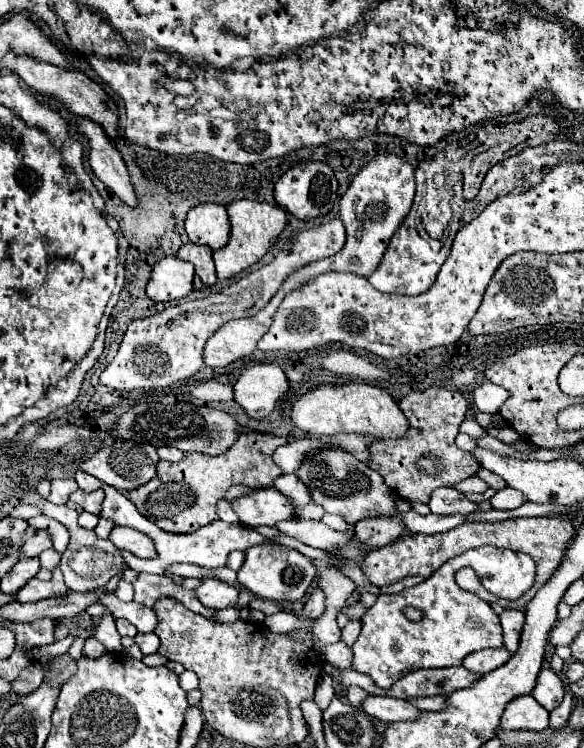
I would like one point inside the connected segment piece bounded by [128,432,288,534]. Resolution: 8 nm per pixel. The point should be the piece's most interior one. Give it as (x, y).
(181, 498)

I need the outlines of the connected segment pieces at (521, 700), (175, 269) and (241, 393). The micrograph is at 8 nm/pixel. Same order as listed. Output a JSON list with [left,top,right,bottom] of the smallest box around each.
[[500,696,548,732],[146,256,194,302],[234,364,288,418]]

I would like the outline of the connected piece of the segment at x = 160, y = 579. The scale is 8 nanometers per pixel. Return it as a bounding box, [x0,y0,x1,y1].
[134,574,202,614]

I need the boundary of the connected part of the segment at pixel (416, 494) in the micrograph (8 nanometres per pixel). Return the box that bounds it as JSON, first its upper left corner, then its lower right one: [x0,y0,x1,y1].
[368,388,480,504]

